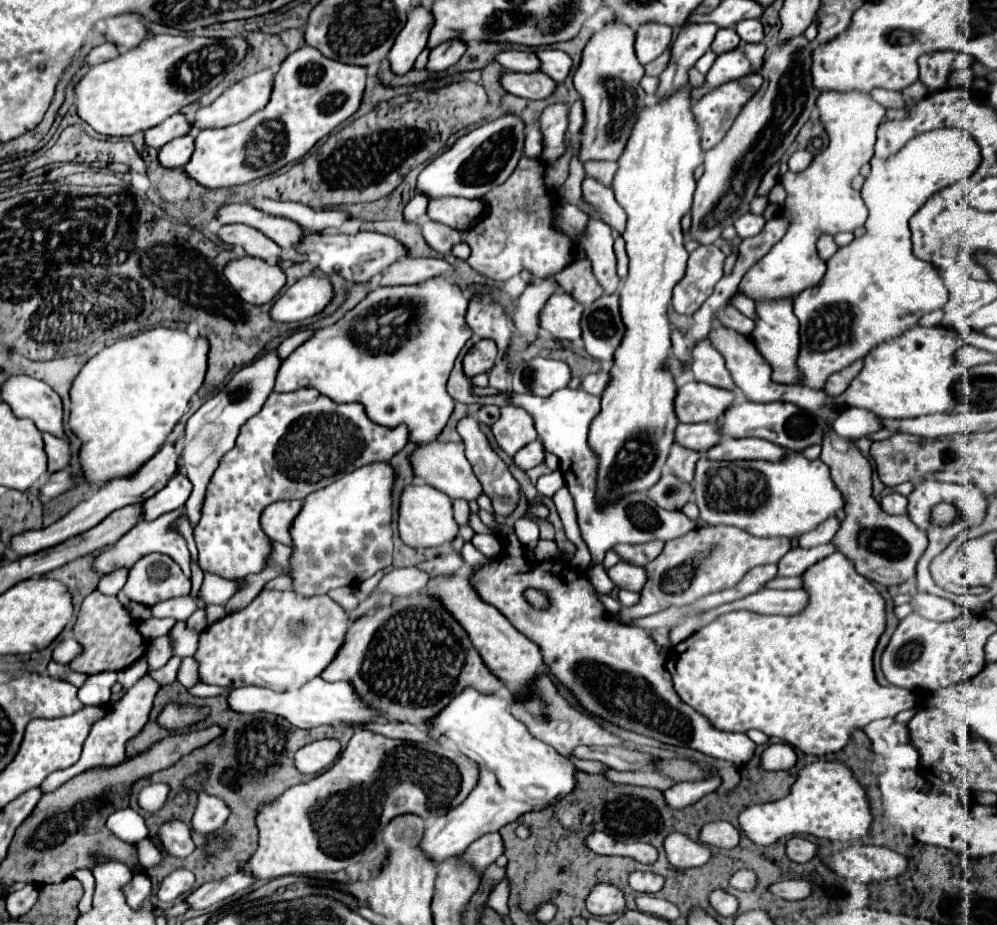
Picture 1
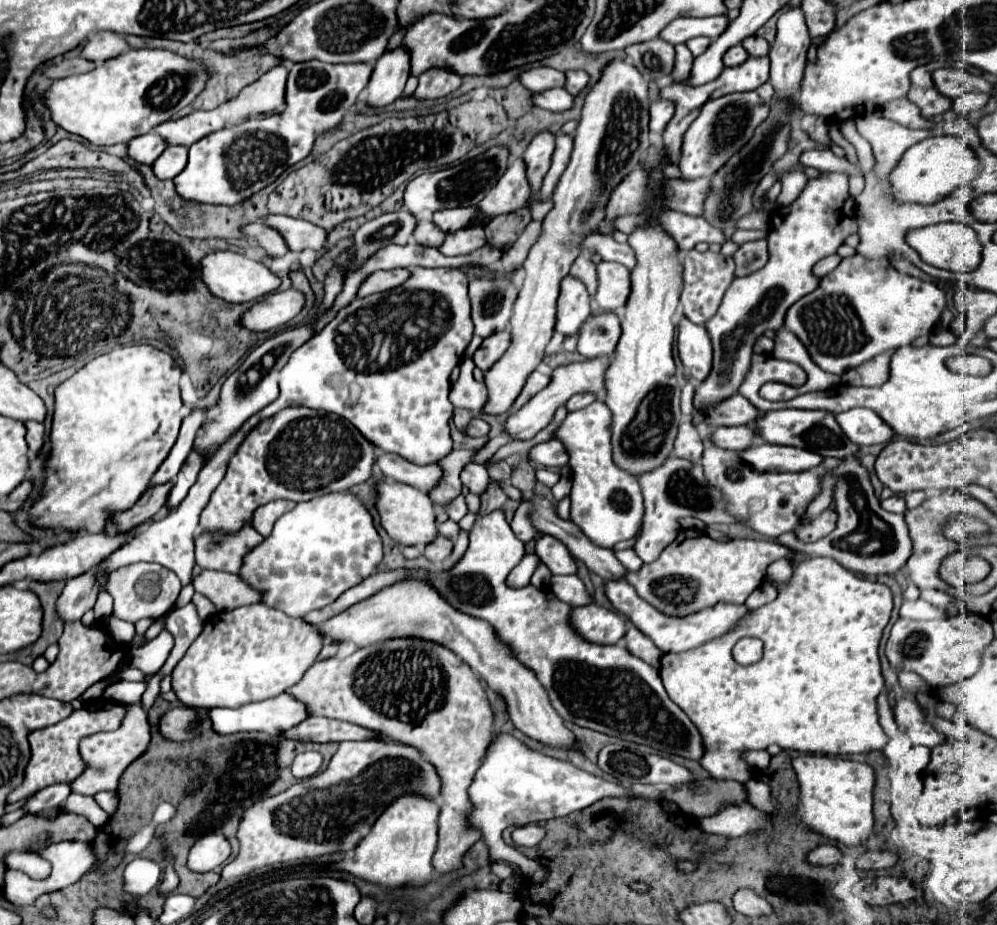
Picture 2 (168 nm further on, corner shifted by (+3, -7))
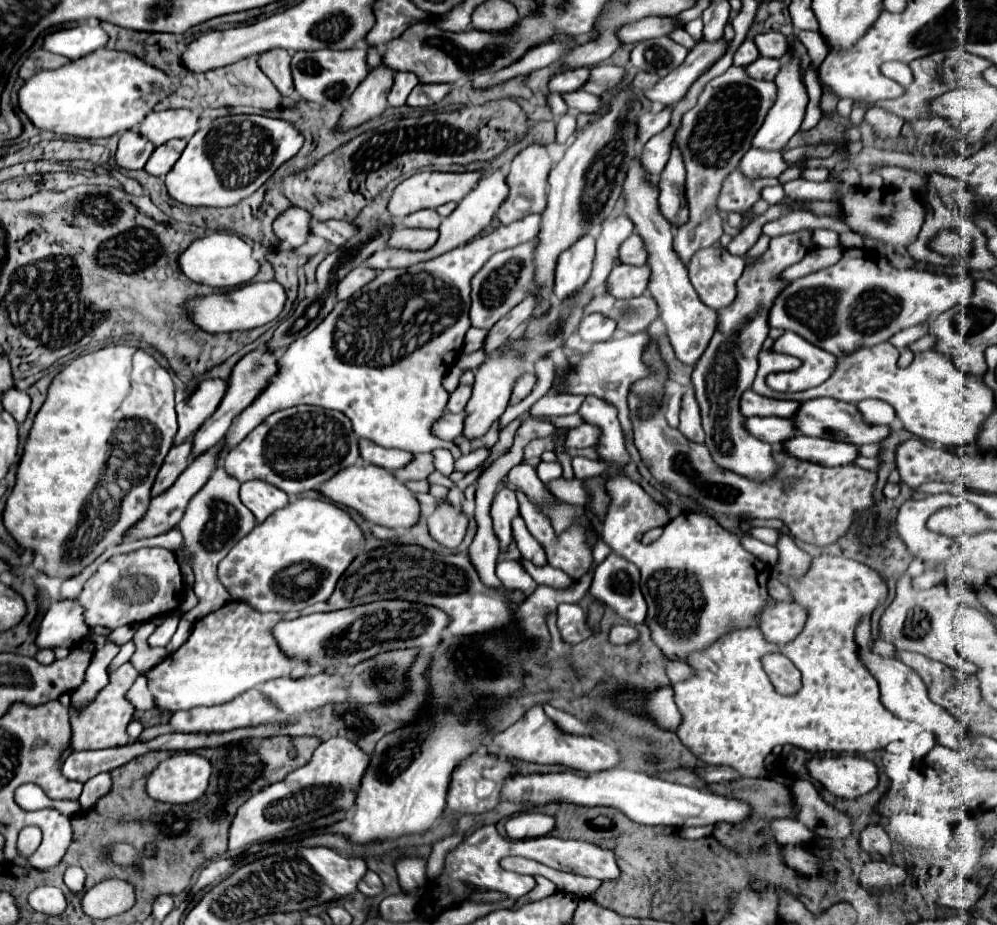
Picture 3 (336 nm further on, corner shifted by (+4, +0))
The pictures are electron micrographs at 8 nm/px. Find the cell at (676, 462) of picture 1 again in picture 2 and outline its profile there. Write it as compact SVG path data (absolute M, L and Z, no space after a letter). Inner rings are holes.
M682 423L678 429L678 437L674 441L674 455L686 461L700 463L702 451L704 451L704 445L702 445L700 429L696 429L692 423Z

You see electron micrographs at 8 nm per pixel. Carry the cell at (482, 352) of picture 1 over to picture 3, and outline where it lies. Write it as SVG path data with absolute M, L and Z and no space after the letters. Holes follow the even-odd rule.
M533 290L527 294L527 298L523 302L519 302L507 316L503 316L489 332L489 336L485 338L485 352L491 354L493 350L497 350L501 346L501 342L505 342L523 322L525 318L529 318L533 314L533 306L537 306L537 298L533 298Z

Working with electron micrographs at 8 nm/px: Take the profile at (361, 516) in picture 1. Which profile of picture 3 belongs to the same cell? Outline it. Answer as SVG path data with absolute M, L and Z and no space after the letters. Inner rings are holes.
M309 498L295 500L289 506L273 512L265 522L257 524L253 532L249 532L229 550L229 554L219 562L219 578L233 600L245 602L257 612L285 614L289 610L303 610L305 606L323 602L331 596L335 582L345 572L345 566L349 566L357 556L361 540L363 532L359 526L335 504Z

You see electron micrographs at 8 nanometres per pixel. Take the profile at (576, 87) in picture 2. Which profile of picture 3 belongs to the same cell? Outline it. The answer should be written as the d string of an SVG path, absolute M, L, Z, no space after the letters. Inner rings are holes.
M599 64L599 66L591 68L591 78L585 84L585 90L601 96L611 90L617 90L623 78L625 78L625 68L611 66L611 64Z

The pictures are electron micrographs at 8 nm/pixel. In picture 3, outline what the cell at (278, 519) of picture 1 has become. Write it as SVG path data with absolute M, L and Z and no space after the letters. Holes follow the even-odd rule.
M253 480L241 484L241 502L255 514L257 522L265 522L267 516L289 504L289 496L277 486Z

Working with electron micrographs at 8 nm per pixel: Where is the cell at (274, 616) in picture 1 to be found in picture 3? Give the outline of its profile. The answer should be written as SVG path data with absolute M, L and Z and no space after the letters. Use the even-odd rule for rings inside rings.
M227 602L213 614L201 618L193 626L189 640L177 652L145 672L155 706L171 714L195 706L217 706L289 672L291 658L279 650L271 636L271 628L279 620L281 614L261 614L245 602Z

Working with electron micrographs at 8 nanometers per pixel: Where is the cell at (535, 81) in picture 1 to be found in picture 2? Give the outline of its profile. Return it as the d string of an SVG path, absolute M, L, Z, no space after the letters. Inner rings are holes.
M548 89L546 93L534 93L532 103L548 111L566 111L572 107L574 97L566 93L566 89Z

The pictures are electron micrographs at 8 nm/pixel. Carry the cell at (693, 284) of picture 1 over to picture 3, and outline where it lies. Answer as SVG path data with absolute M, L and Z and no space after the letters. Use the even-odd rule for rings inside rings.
M725 248L699 250L687 270L695 292L709 308L721 310L737 296L737 280L745 268L745 258L729 254Z

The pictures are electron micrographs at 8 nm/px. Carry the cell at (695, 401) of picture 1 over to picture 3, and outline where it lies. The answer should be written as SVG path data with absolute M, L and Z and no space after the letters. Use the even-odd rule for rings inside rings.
M747 390L741 398L741 412L749 416L781 416L781 418L791 418L799 410L801 402L793 400L773 400L759 396L753 390Z

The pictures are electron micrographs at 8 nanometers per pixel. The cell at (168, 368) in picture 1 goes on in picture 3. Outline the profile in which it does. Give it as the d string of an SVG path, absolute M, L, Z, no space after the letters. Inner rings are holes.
M121 344L79 356L53 378L47 400L25 440L17 480L3 512L3 524L15 542L45 558L43 574L49 578L81 574L109 546L123 544L129 526L145 516L155 476L177 434L173 396L175 384L153 356Z

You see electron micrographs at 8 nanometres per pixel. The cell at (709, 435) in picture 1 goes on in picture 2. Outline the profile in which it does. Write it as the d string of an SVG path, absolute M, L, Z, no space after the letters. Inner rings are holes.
M740 425L740 427L716 427L704 441L714 441L714 445L718 445L720 449L742 451L750 447L754 439L756 439L754 429L750 429L750 425Z

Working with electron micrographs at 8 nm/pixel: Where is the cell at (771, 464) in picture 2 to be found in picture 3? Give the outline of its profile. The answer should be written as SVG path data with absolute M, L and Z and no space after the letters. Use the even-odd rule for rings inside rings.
M803 434L793 436L783 448L799 460L809 460L821 466L847 466L859 456L859 446L849 442L833 442L827 438L809 438Z

